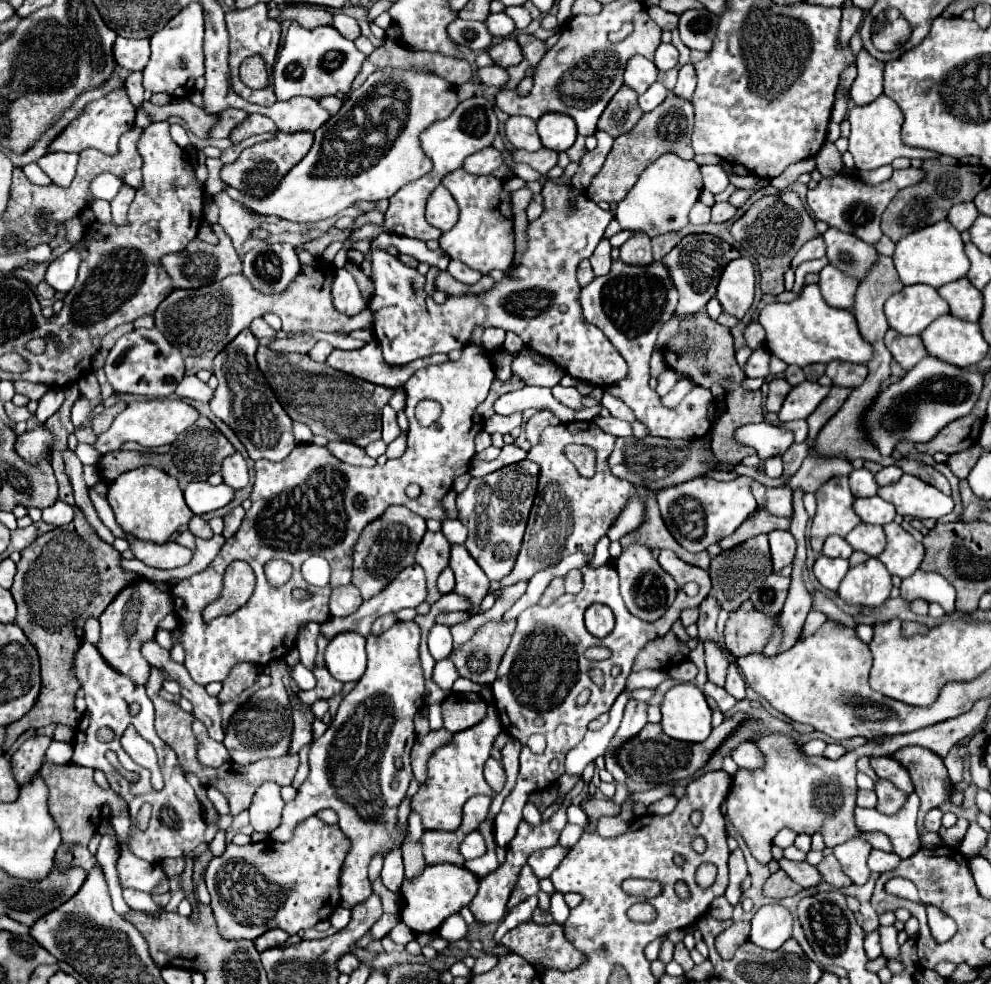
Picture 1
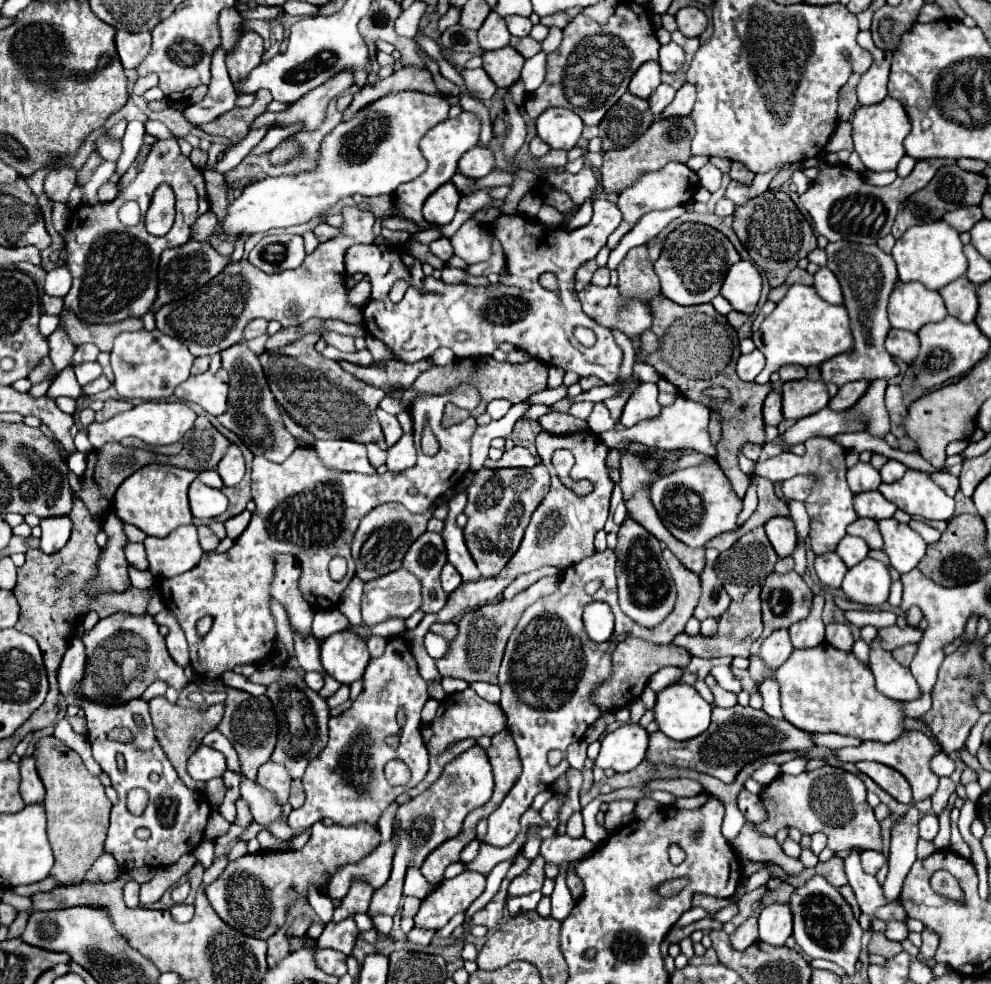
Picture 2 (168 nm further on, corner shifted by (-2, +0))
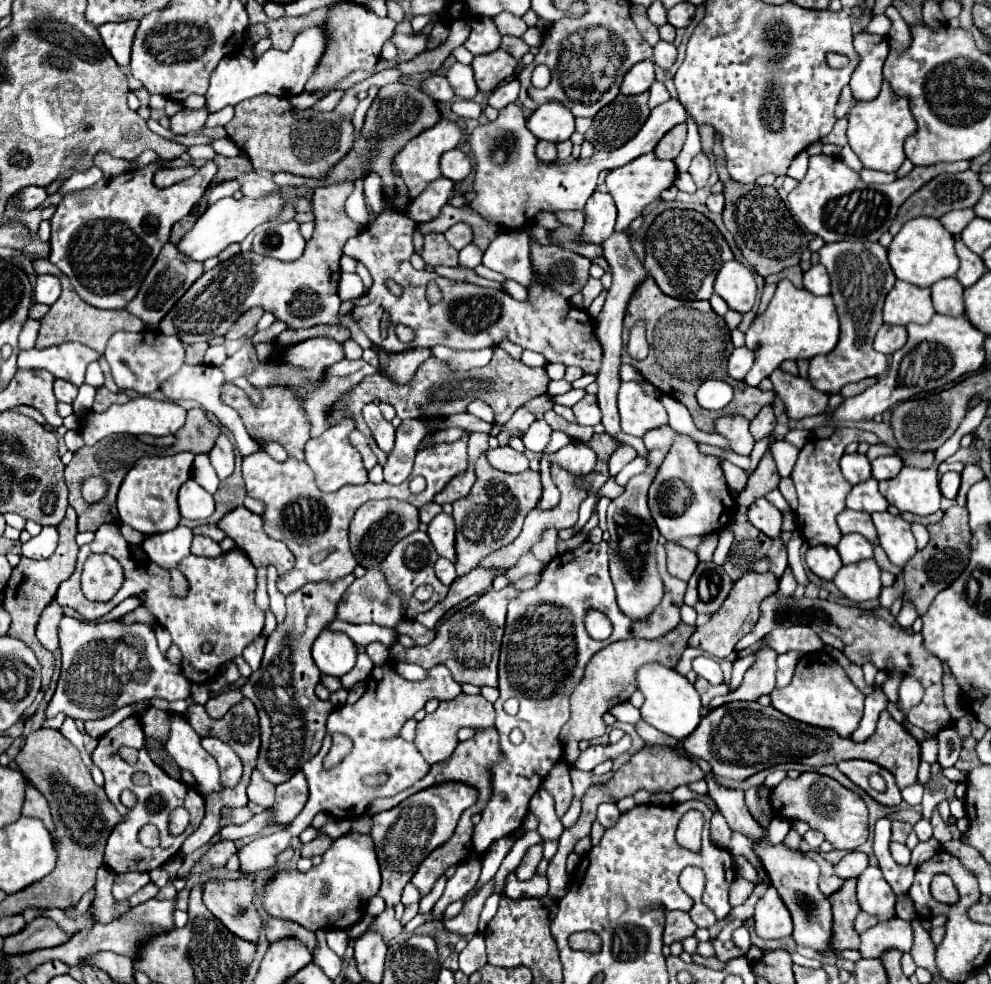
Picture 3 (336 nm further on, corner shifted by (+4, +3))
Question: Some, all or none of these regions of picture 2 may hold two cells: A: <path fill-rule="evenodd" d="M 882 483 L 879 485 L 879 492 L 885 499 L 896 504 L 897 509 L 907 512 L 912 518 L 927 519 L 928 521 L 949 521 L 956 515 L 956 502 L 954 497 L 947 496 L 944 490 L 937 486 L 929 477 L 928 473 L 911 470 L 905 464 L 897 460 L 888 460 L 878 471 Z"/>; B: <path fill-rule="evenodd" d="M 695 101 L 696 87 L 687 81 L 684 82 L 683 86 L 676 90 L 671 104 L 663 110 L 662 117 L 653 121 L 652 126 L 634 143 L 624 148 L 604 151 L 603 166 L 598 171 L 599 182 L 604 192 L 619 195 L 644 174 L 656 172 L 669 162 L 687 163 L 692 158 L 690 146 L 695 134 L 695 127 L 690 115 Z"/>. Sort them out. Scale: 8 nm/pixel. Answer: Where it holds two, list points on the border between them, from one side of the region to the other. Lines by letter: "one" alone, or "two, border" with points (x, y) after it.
A: two, border (907, 468), (899, 479), (882, 483)
B: two, border (689, 115), (681, 114), (662, 117)

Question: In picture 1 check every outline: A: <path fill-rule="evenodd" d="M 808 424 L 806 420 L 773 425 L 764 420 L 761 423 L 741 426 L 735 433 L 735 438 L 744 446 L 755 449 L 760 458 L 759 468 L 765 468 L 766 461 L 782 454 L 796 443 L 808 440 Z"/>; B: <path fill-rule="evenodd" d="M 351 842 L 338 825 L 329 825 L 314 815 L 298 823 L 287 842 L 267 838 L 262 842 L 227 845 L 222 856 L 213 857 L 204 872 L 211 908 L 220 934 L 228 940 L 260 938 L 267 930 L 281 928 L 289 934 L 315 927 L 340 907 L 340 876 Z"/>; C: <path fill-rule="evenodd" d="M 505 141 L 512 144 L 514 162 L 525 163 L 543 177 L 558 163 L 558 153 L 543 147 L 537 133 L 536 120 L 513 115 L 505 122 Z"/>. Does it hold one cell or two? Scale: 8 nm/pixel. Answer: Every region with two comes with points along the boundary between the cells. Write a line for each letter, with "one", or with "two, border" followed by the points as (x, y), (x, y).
A: two, border (778, 424), (789, 428), (793, 433), (795, 441)
B: one
C: two, border (542, 147), (535, 151), (529, 151), (524, 148), (511, 148)

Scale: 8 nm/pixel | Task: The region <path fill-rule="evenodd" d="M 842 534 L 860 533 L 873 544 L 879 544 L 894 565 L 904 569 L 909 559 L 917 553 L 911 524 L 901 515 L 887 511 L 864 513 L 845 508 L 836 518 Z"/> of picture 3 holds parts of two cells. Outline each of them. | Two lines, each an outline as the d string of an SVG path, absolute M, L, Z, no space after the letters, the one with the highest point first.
M845 508L837 515L836 521L842 534L860 533L870 543L878 544L878 533L871 514Z
M887 511L872 513L871 518L878 533L878 544L885 550L891 563L904 569L909 559L917 553L911 524L901 515L892 515Z

